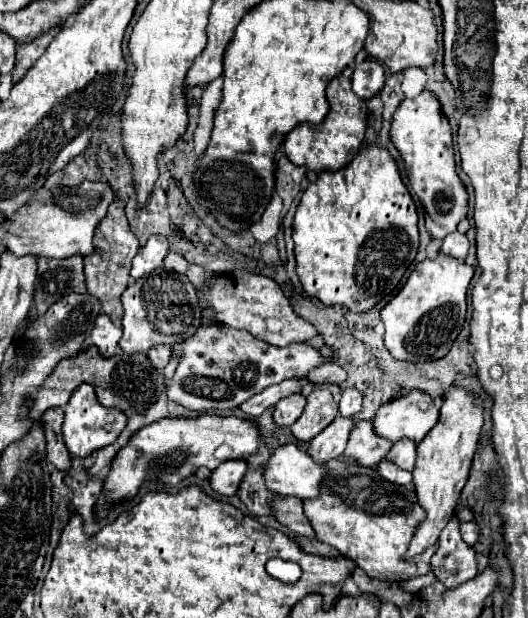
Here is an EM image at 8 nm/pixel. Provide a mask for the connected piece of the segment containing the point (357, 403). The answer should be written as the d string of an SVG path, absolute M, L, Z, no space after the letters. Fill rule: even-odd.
M346 388L340 398L340 414L350 418L350 416L358 414L360 408L362 408L362 394L354 388Z

